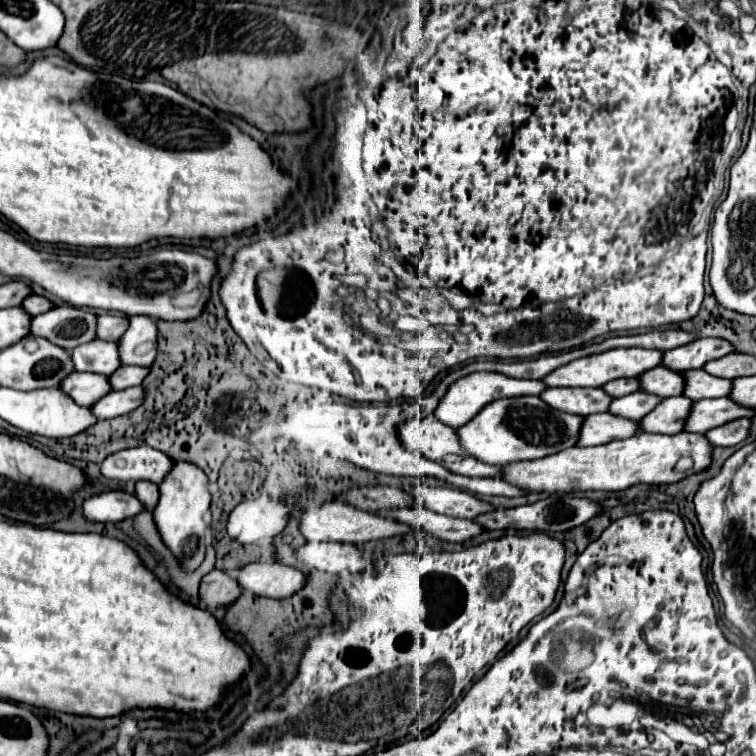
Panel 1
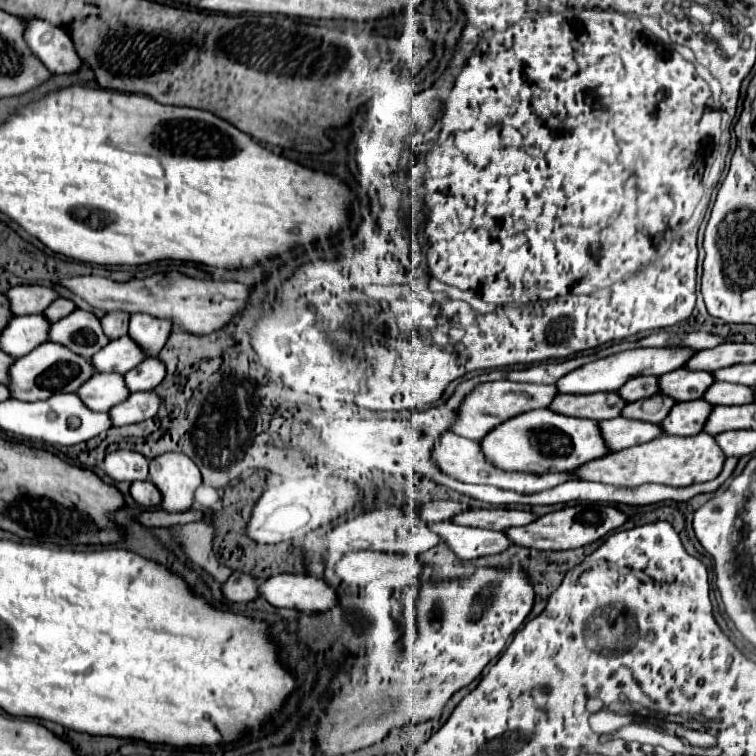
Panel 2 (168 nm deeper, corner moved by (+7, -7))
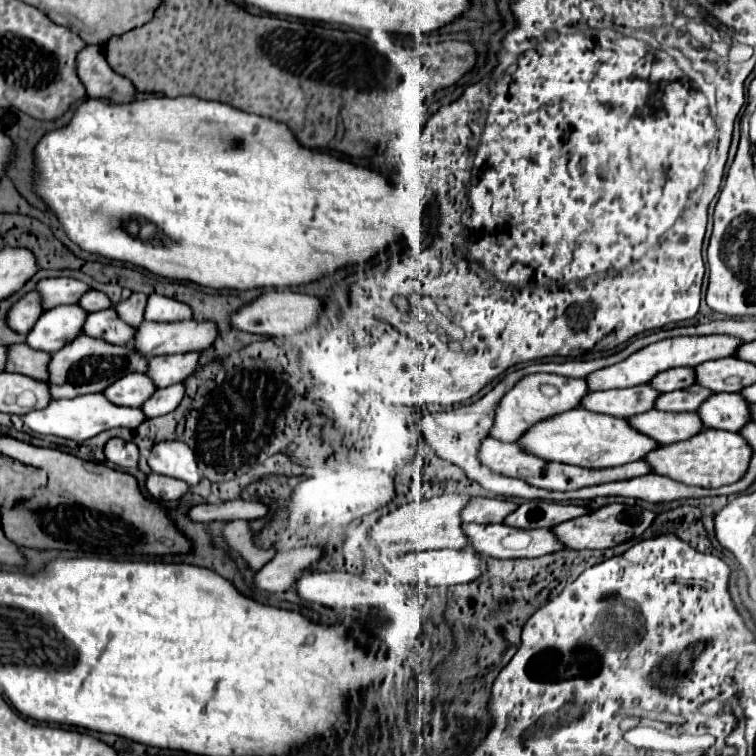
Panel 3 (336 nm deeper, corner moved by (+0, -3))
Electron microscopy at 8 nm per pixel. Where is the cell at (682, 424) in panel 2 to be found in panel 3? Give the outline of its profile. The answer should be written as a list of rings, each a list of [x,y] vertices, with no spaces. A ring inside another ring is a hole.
[[[713,394],[697,412],[705,422],[705,428],[739,432],[747,422],[751,422],[751,402],[741,398],[741,394]]]

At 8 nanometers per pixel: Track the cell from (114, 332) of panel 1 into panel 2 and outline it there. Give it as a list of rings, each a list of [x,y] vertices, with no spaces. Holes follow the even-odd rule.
[[[108,312],[100,322],[104,328],[104,334],[110,340],[116,340],[128,332],[128,320],[130,316],[126,312]]]

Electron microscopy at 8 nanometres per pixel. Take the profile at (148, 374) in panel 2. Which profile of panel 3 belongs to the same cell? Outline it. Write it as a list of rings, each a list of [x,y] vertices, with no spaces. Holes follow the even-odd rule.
[[[185,352],[171,356],[155,356],[149,360],[149,378],[157,388],[165,388],[177,382],[183,382],[199,366],[201,352]]]

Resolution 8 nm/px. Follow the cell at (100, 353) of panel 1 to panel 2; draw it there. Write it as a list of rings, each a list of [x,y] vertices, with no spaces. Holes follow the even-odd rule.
[[[122,336],[118,340],[108,342],[102,350],[98,350],[90,362],[96,372],[116,372],[126,374],[134,366],[138,366],[144,360],[144,352],[134,346],[130,336]]]

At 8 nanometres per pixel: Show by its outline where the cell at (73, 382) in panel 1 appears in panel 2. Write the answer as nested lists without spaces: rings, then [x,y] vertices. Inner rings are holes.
[[[94,374],[78,390],[80,400],[94,412],[108,412],[130,394],[120,374]]]

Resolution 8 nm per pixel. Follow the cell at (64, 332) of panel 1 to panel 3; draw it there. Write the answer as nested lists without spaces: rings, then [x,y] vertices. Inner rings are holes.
[[[109,308],[89,314],[83,332],[91,338],[101,338],[111,344],[131,344],[133,334],[137,334],[137,328],[129,326],[127,322],[121,322],[119,314]]]

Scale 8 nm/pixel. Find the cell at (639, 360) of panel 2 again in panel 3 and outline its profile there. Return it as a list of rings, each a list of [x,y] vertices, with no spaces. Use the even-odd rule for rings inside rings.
[[[715,334],[715,336],[679,336],[679,338],[669,338],[669,340],[661,340],[655,344],[645,346],[643,350],[637,350],[635,354],[631,354],[627,360],[613,364],[609,368],[597,370],[593,374],[587,376],[587,384],[589,388],[595,390],[611,390],[611,388],[633,388],[639,384],[649,384],[651,378],[655,378],[659,372],[669,370],[669,368],[677,368],[677,366],[699,366],[701,362],[707,360],[719,360],[719,358],[729,358],[735,354],[737,346],[741,346],[743,340],[741,338],[733,338],[727,334]]]

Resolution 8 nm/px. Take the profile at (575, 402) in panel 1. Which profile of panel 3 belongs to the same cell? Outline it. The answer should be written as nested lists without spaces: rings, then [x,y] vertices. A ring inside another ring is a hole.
[[[633,386],[625,390],[603,390],[603,392],[591,392],[583,398],[583,408],[591,412],[605,412],[611,416],[631,418],[641,412],[649,412],[655,406],[657,396],[661,396],[659,390],[653,390],[653,386]]]

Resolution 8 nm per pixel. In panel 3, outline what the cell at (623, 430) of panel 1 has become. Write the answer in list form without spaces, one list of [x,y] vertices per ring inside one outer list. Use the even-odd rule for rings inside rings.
[[[649,410],[649,412],[629,418],[629,422],[633,428],[651,436],[659,444],[689,440],[695,434],[699,434],[699,430],[705,428],[697,412],[669,414],[669,412],[661,412],[661,410]]]

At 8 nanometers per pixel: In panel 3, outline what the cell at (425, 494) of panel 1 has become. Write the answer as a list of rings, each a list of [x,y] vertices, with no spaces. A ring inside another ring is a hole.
[[[531,500],[521,504],[513,514],[509,514],[509,518],[505,518],[505,524],[513,528],[553,528],[565,520],[579,518],[579,514],[589,514],[589,510],[593,508],[547,500]]]

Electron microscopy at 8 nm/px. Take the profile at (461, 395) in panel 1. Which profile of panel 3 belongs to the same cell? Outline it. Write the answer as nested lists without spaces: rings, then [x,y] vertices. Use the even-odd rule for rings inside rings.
[[[529,374],[521,382],[517,382],[515,388],[509,390],[499,402],[491,436],[501,442],[517,442],[521,434],[529,430],[529,426],[535,426],[537,422],[563,414],[567,410],[579,408],[581,400],[587,394],[589,394],[589,386],[585,378],[565,378],[557,374]]]

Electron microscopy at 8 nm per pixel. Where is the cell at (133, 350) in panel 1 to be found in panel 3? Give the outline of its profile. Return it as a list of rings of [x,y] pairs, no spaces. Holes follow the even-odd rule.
[[[161,294],[149,296],[147,308],[145,308],[145,320],[173,322],[173,320],[189,320],[189,318],[193,318],[193,310],[187,304]]]

